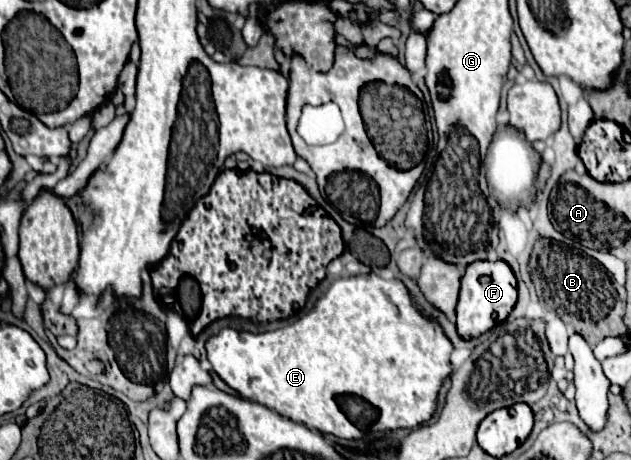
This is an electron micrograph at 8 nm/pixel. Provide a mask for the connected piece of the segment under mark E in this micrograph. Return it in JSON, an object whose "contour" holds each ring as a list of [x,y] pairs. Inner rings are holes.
{"contour":[[[360,274],[360,276],[348,276],[348,278],[336,280],[328,288],[324,298],[318,300],[318,304],[314,306],[312,312],[304,313],[301,310],[291,323],[284,326],[284,328],[280,328],[280,330],[266,332],[266,334],[250,334],[250,332],[236,332],[236,330],[224,328],[218,336],[212,336],[206,342],[206,350],[208,350],[208,360],[210,360],[212,368],[214,368],[214,372],[230,388],[240,392],[242,396],[250,398],[252,402],[264,404],[266,408],[278,412],[280,416],[290,418],[294,422],[300,422],[300,424],[304,424],[308,428],[316,428],[316,430],[320,430],[324,434],[334,434],[338,438],[348,438],[348,440],[360,440],[368,432],[390,432],[390,430],[398,430],[398,428],[416,428],[416,426],[428,422],[432,418],[432,414],[436,412],[440,386],[452,372],[452,364],[450,364],[452,342],[444,334],[444,330],[438,324],[438,320],[424,316],[416,308],[414,300],[412,300],[412,294],[404,286],[404,282],[400,282],[400,280],[384,280],[378,274]]]}

